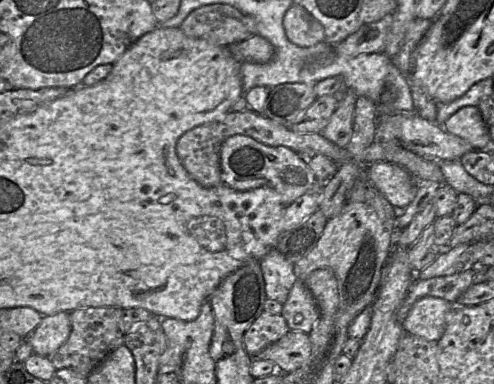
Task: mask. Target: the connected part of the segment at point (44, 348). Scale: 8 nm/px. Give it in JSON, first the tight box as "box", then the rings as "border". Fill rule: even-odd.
{"box":[24,312,70,356],"border":[[[58,312],[42,316],[40,324],[24,341],[31,345],[34,354],[48,356],[65,343],[70,332],[69,312]]]}

